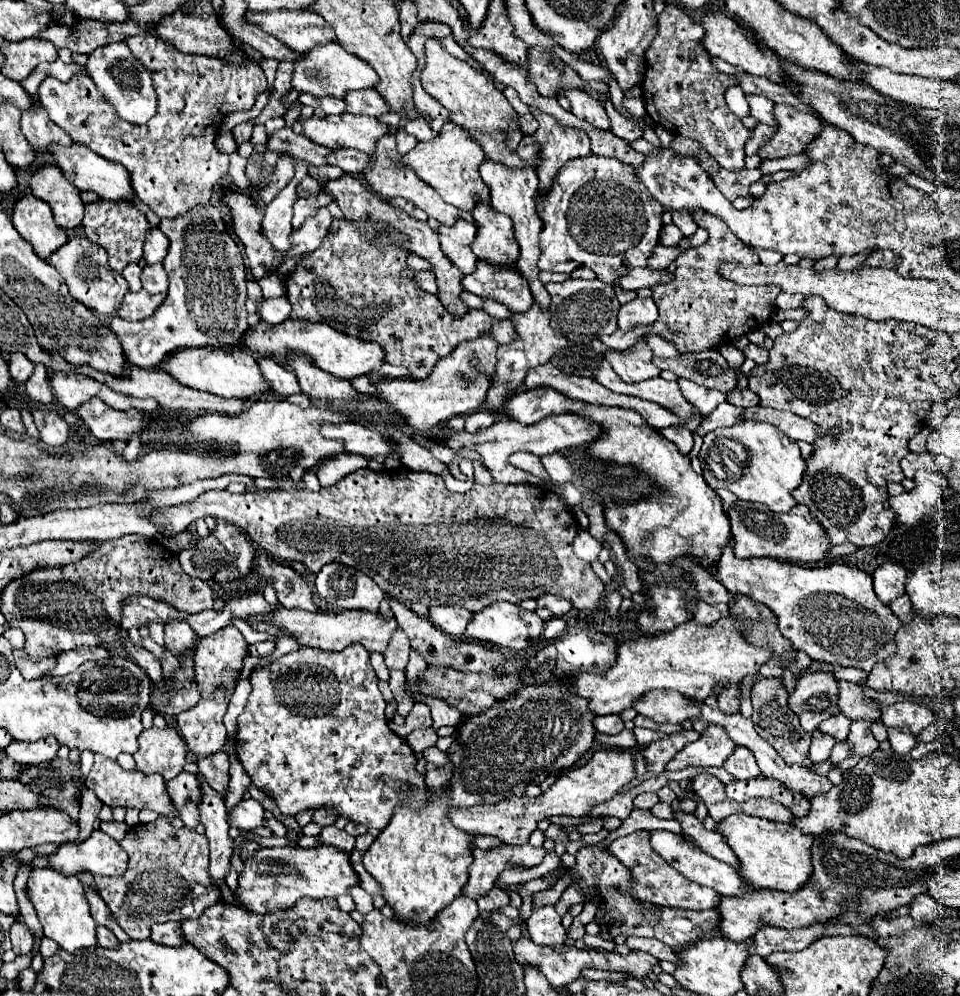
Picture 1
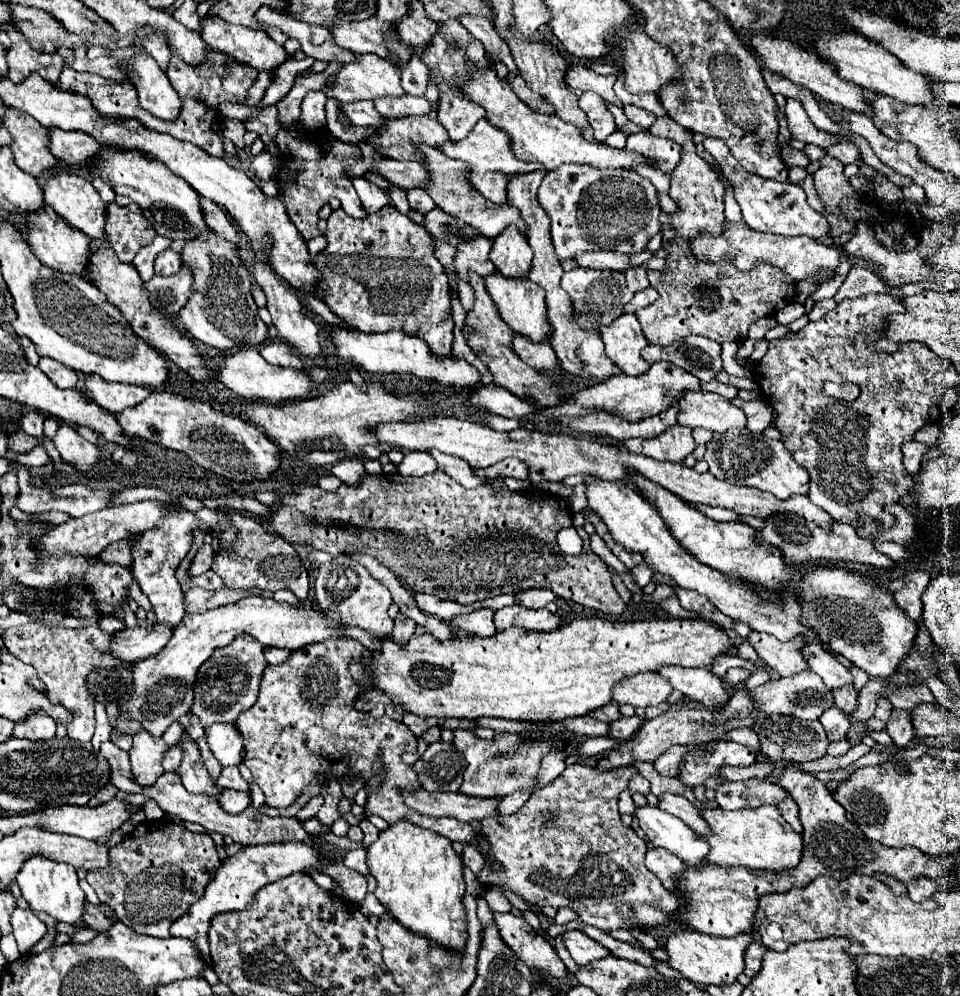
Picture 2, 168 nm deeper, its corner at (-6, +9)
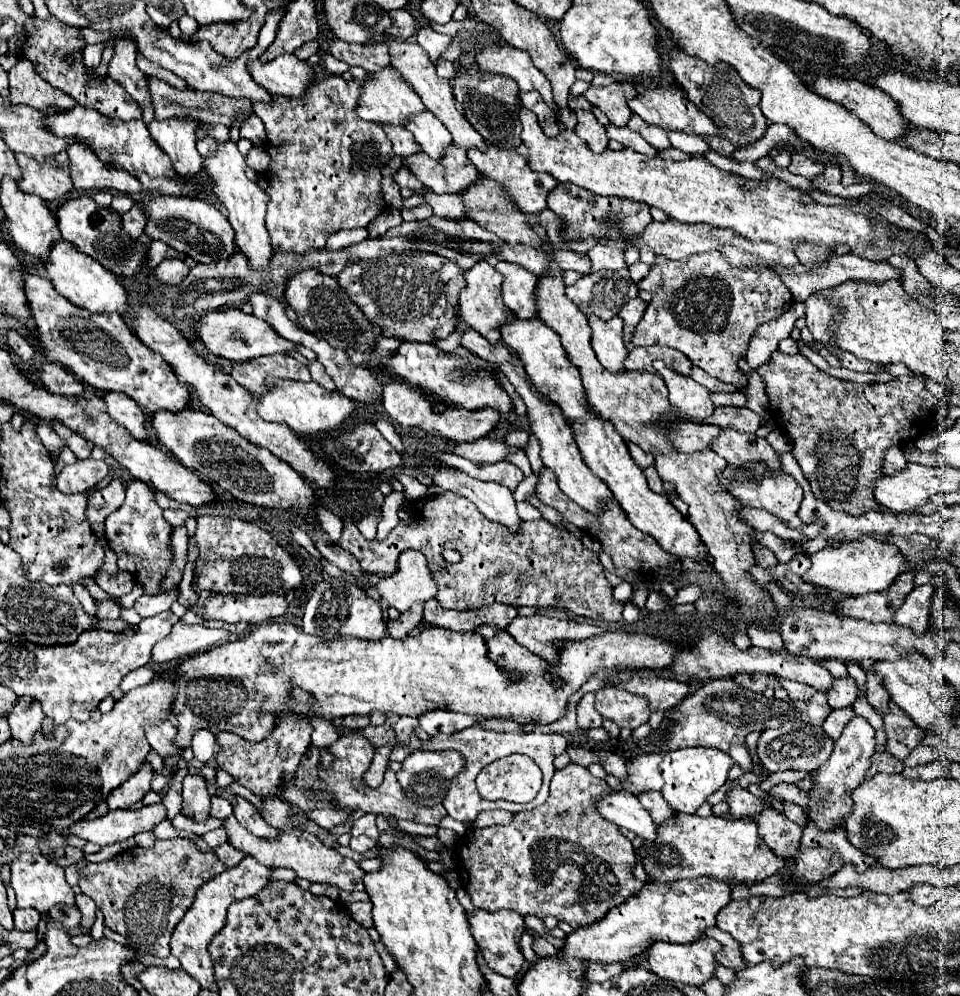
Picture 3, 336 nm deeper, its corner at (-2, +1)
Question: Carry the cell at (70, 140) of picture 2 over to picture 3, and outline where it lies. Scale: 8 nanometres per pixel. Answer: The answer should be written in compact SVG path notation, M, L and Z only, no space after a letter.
M69 144L69 170L75 188L81 190L117 190L127 194L141 194L143 186L129 172L103 164L89 148L81 144Z

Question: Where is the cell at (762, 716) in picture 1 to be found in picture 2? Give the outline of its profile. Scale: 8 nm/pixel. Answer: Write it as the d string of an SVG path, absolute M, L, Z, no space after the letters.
M757 716L757 722L753 726L761 740L761 754L769 760L791 760L791 762L807 762L817 760L825 756L825 750L829 746L827 734L821 726L821 722L805 722L791 716Z

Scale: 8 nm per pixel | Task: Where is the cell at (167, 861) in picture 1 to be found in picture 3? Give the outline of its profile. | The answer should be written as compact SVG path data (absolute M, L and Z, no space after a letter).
M189 838L155 840L155 848L129 848L117 858L87 864L81 870L81 892L87 894L105 916L105 924L123 934L139 954L169 956L173 928L195 900L197 888L225 870L213 852L201 852Z

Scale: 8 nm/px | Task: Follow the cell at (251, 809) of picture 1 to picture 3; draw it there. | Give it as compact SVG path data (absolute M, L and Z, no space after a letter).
M213 796L213 798L211 798L211 816L213 816L213 818L223 820L225 816L231 816L231 814L233 814L233 806L231 806L229 800L219 798L219 796Z

